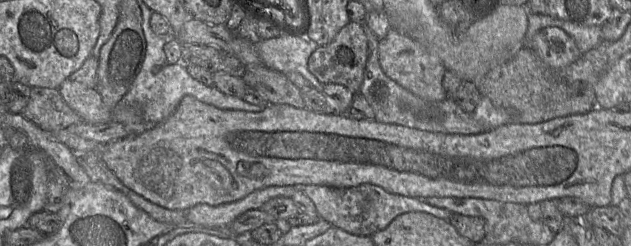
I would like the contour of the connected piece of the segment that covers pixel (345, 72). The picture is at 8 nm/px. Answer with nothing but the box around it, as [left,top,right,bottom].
[308,21,369,93]

